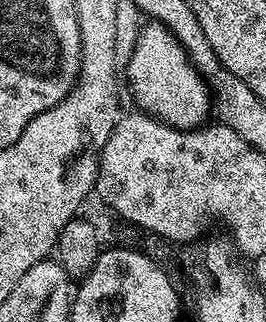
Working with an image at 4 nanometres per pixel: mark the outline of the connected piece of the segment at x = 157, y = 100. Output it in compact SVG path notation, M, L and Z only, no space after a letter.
M147 22L140 27L139 37L135 43L135 49L131 57L125 61L125 84L131 87L131 96L135 99L136 109L142 110L146 115L162 120L170 128L190 130L208 123L213 112L213 97L211 89L203 81L203 75L191 65L191 60L185 54L181 42L163 24Z

